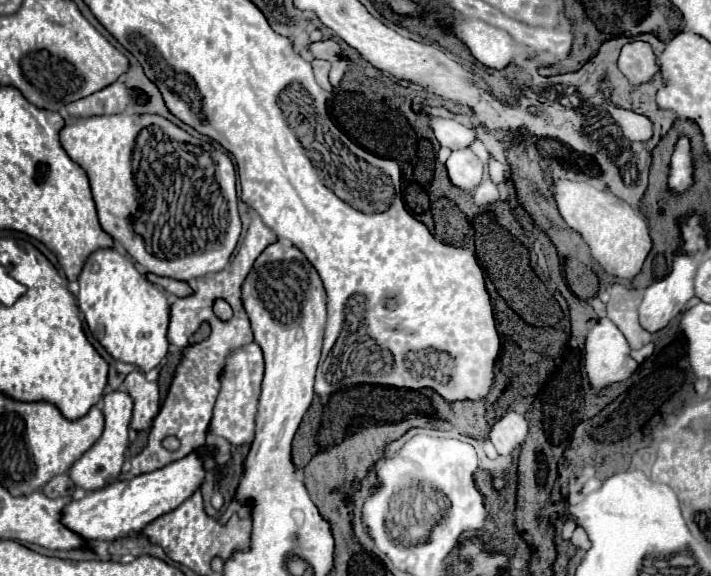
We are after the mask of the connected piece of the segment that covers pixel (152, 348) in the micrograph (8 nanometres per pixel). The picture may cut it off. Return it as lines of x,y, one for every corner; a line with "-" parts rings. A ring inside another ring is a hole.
115,248
95,250
79,274
79,286
77,302
85,322
91,334
115,360
135,364
147,372
165,358
169,348
167,296
143,274
139,274
131,260
127,260
-
91,262
99,264
99,272
91,272

